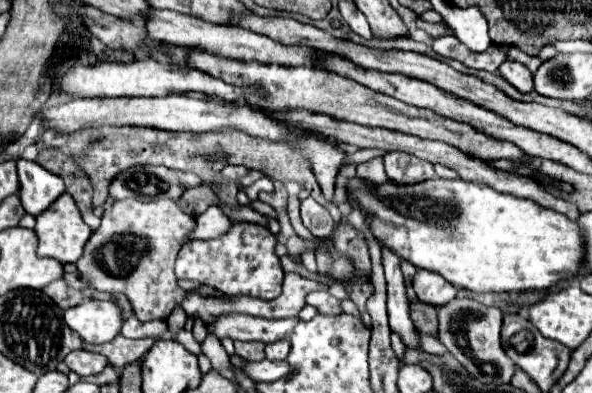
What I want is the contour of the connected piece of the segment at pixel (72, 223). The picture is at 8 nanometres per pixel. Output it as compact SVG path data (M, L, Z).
M63 193L49 209L45 209L41 215L37 215L35 233L39 237L39 249L37 253L41 257L53 257L61 263L77 263L83 255L83 247L91 237L91 229L85 225L81 211L75 203L75 199L69 193Z

